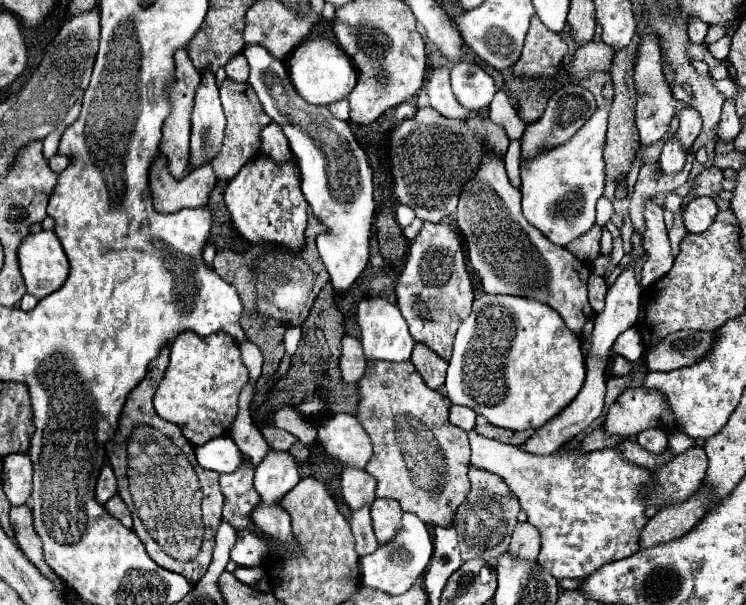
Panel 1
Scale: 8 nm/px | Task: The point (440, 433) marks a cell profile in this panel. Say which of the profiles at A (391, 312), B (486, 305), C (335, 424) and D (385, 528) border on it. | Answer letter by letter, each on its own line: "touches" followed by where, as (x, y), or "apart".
A: touches (388, 360)
B: touches (446, 396)
C: touches (369, 437)
D: touches (393, 499)

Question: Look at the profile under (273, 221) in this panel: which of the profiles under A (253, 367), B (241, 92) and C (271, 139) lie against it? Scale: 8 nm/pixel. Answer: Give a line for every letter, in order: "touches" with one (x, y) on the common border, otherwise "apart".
A: apart
B: touches (242, 167)
C: touches (274, 161)

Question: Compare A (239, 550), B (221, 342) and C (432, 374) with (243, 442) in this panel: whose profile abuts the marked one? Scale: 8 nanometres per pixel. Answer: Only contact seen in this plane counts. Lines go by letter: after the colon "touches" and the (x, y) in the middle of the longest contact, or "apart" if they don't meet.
A: touches (263, 458)
B: touches (232, 421)
C: apart

